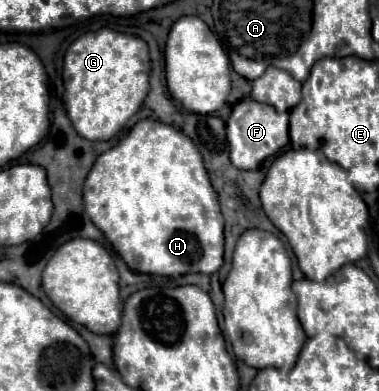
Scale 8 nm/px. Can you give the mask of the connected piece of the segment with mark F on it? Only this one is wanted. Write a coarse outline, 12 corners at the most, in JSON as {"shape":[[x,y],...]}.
{"shape":[[241,100],[227,120],[233,166],[257,170],[289,144],[289,114]]}

